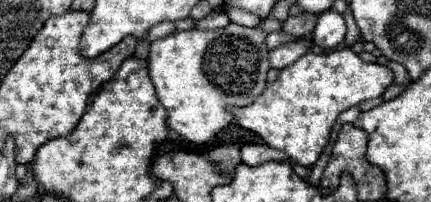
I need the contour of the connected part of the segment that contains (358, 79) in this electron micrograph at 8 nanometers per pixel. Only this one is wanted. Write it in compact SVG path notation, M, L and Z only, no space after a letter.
M344 46L330 54L304 54L296 64L284 68L276 82L256 98L254 104L236 108L236 122L256 132L268 146L286 152L298 164L312 168L324 148L340 112L368 98L380 98L392 84L394 74L388 66L368 64L352 48Z

